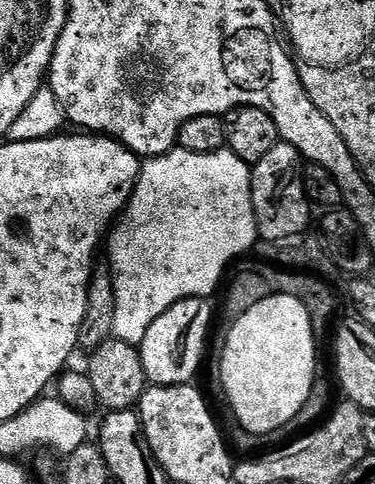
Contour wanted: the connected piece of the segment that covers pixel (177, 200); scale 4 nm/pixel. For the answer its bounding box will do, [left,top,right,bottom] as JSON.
[109,146,256,346]

